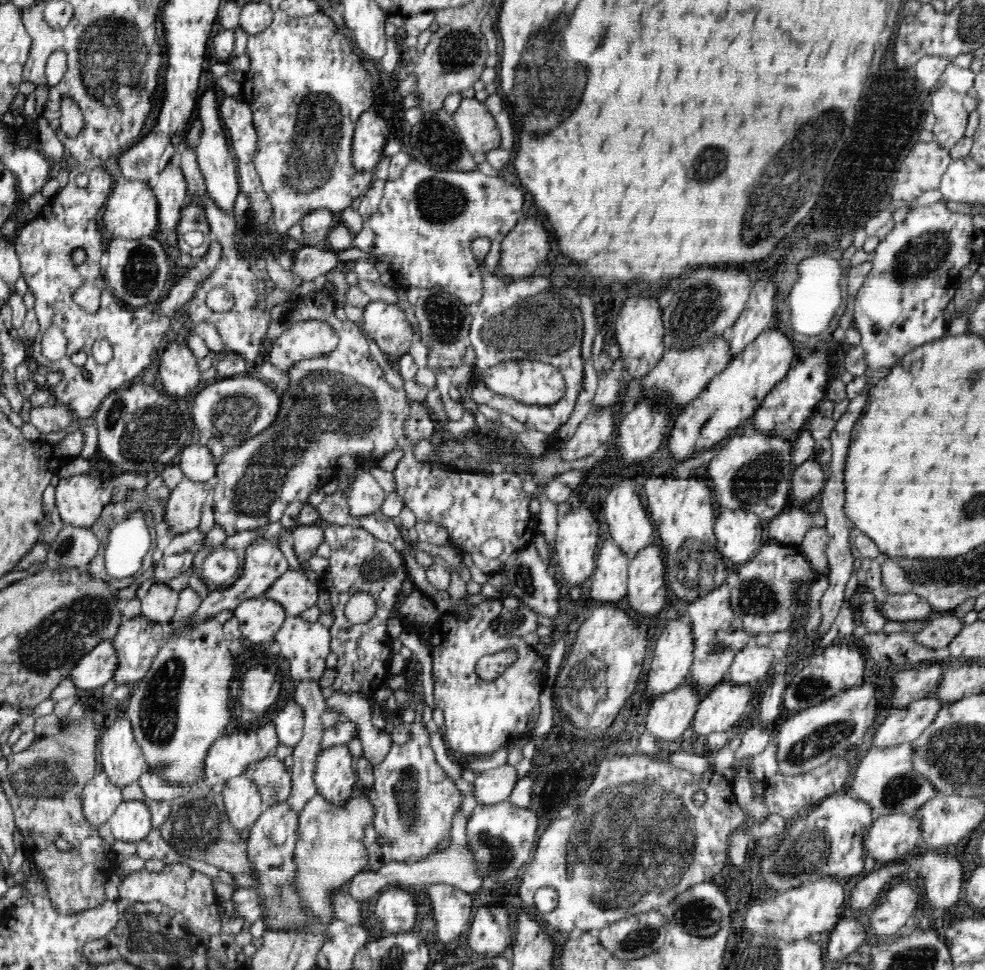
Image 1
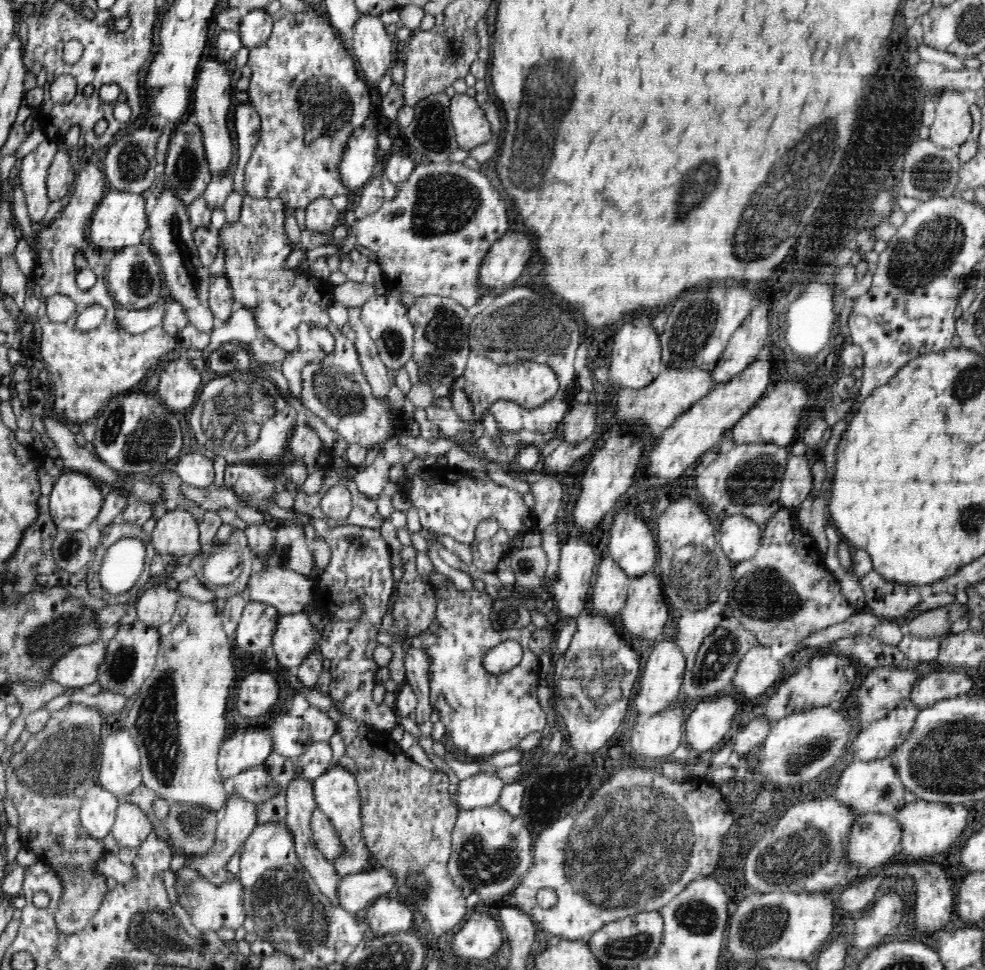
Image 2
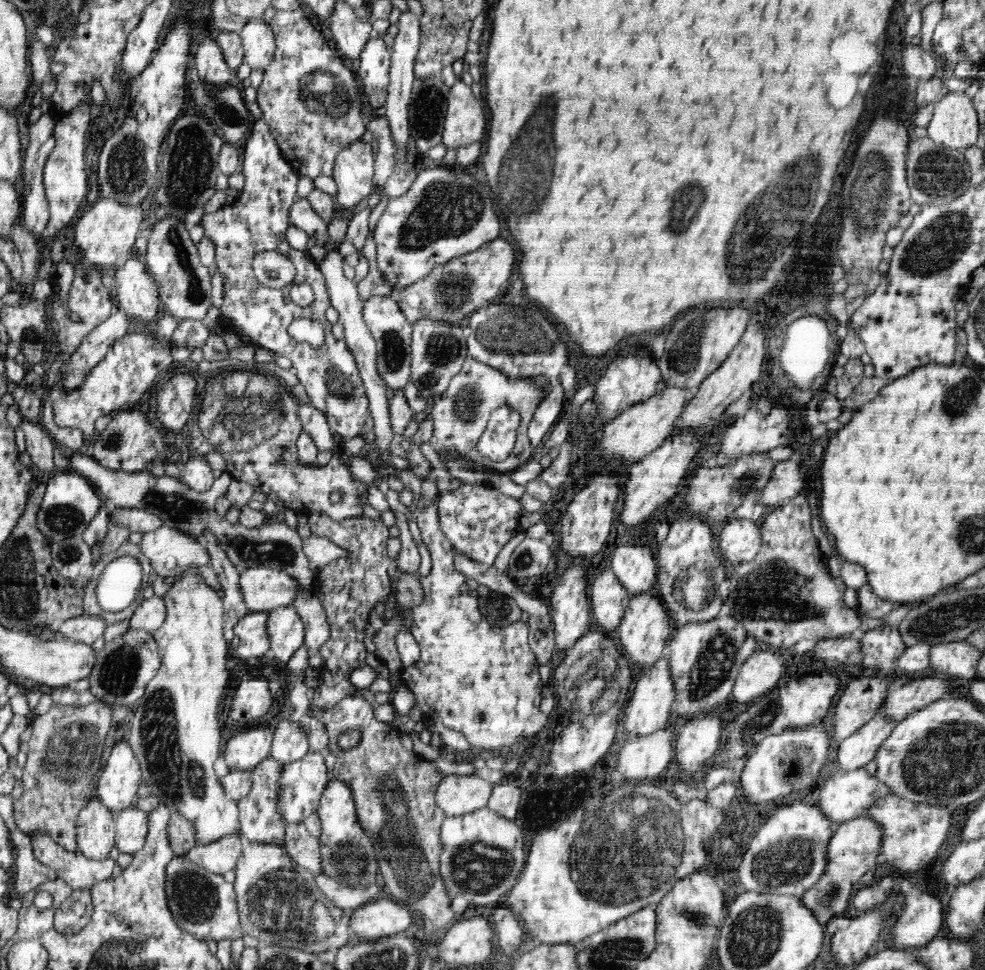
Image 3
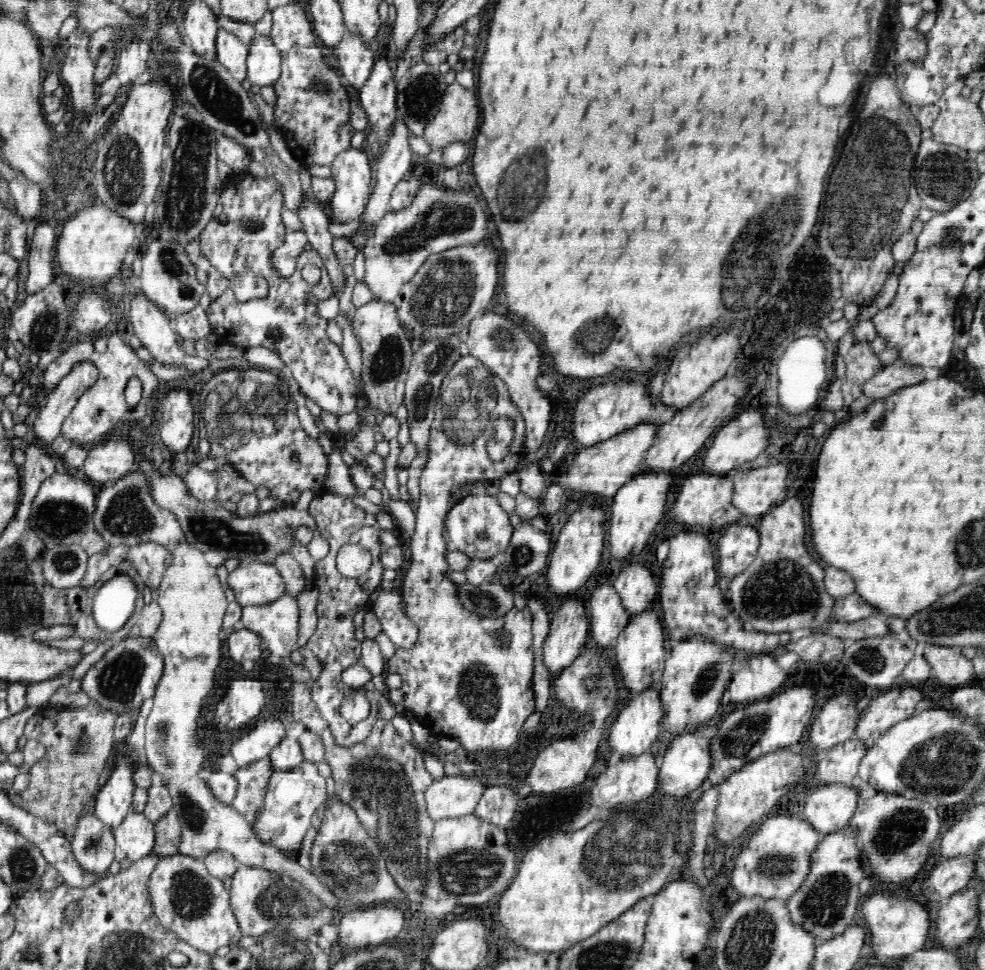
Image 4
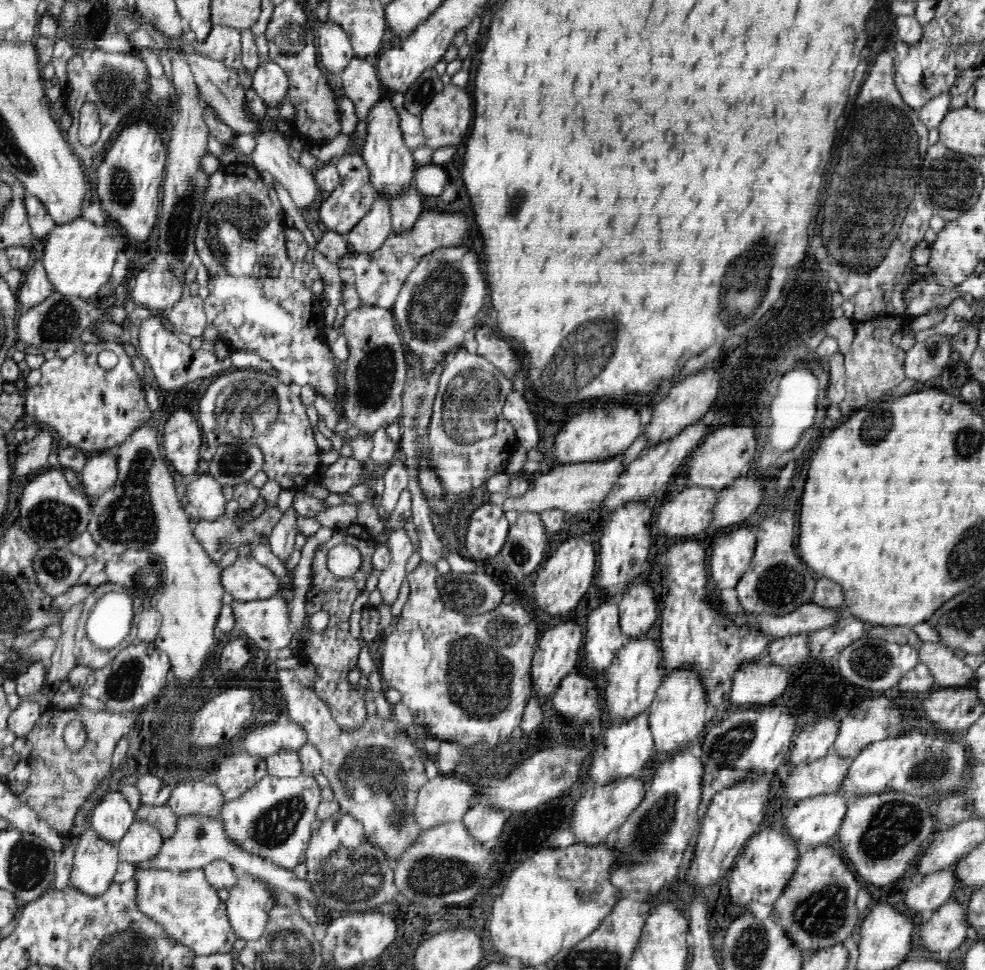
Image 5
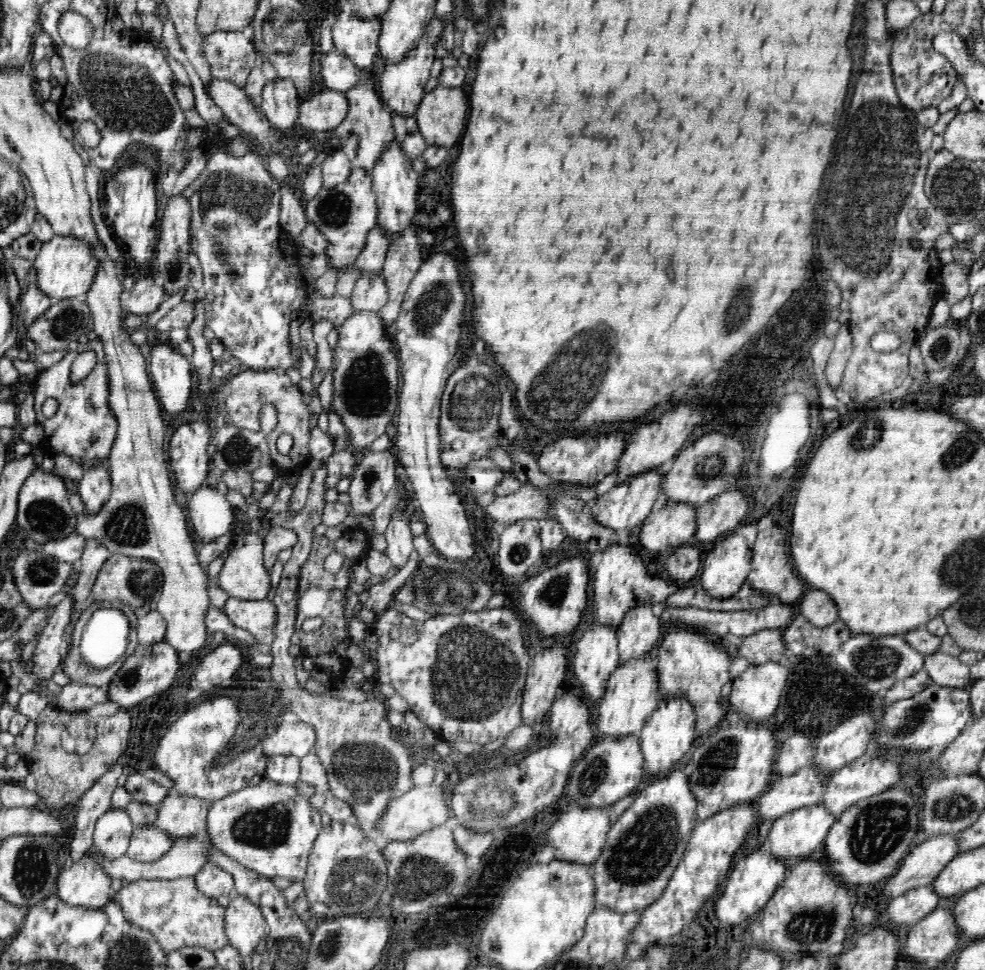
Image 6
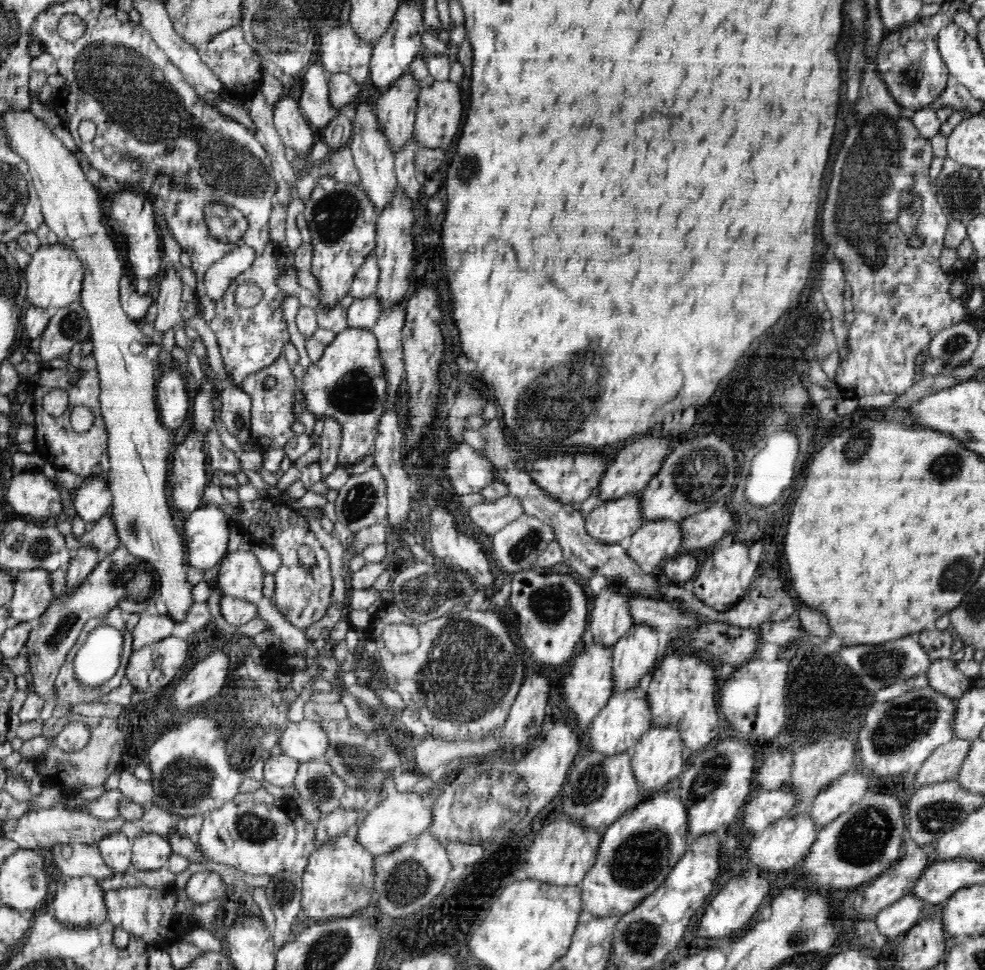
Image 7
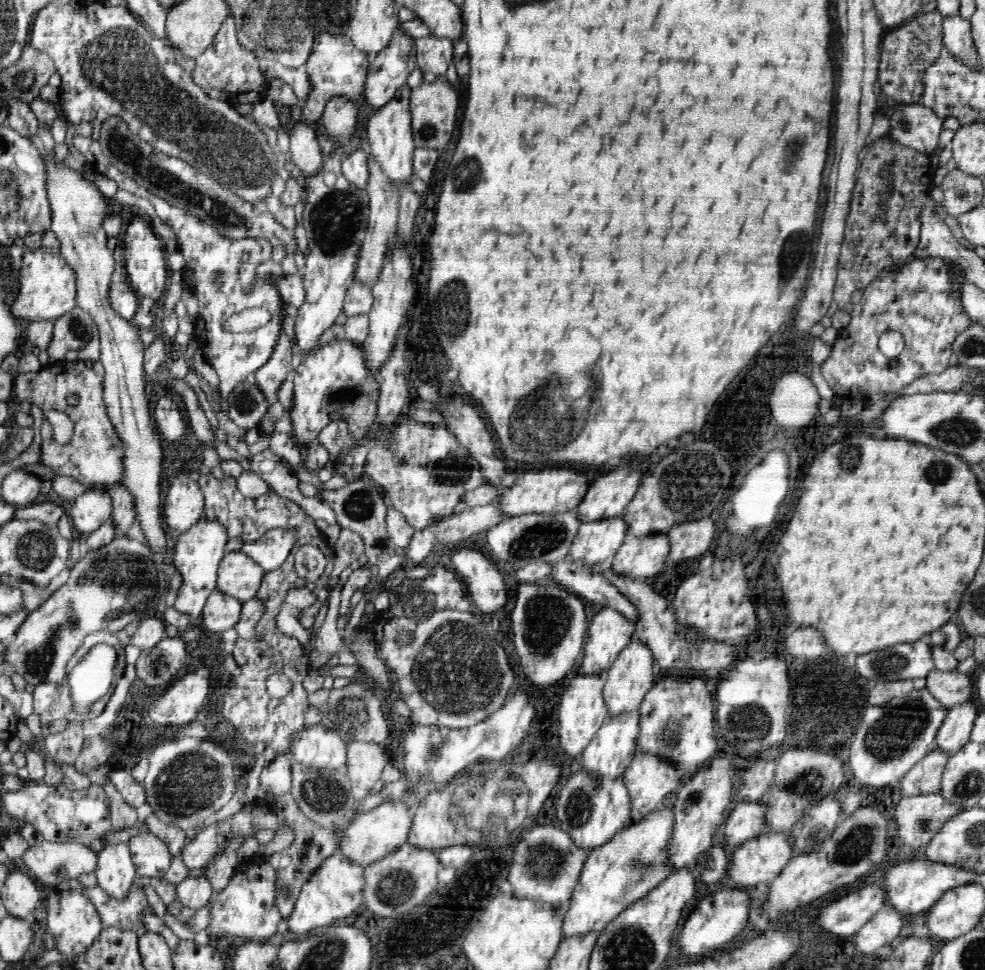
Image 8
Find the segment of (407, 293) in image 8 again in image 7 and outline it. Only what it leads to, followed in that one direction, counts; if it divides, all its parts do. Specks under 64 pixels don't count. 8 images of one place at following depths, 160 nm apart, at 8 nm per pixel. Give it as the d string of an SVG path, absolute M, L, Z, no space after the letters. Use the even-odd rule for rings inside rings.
M396 188L396 198L391 200L391 204L379 214L376 227L376 246L373 254L376 255L376 262L380 267L380 276L376 286L376 297L380 301L380 314L388 307L397 302L404 301L413 273L413 236L414 206L410 199L407 199L403 189Z

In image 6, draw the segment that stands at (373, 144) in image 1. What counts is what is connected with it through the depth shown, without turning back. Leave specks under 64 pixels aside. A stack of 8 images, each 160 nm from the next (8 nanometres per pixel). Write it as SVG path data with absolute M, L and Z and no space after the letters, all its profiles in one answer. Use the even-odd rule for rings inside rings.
M352 167L352 174L346 182L334 188L322 188L314 199L304 203L306 218L314 223L328 240L326 248L327 258L332 269L338 273L354 266L355 260L362 252L366 242L366 235L377 224L377 197L373 190L371 176L365 170Z

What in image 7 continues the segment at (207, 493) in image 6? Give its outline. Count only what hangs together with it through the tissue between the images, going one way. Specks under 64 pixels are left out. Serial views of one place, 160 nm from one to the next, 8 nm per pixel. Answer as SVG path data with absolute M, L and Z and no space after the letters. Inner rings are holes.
M203 504L187 516L184 540L188 567L204 571L215 568L228 554L232 520L214 504Z

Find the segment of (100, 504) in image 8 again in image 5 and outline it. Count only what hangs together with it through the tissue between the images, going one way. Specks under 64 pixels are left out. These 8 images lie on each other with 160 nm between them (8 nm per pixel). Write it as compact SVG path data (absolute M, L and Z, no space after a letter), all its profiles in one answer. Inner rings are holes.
M111 451L88 455L86 464L81 470L80 489L90 500L94 500L115 485L116 460L116 454L112 454Z

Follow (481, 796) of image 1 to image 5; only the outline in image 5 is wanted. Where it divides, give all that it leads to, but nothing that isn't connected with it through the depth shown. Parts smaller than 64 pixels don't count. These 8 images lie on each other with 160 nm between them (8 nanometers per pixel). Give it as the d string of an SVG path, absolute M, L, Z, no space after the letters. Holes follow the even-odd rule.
M439 775L425 782L416 796L417 804L413 810L416 823L420 825L421 830L426 830L444 823L462 821L462 816L466 815L475 803L478 791L474 789L470 783L452 776Z

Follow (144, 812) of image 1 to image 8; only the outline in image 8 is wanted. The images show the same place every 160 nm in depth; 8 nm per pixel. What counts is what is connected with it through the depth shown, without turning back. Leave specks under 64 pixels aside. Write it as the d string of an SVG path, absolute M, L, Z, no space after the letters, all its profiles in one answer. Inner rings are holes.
M151 830L132 836L128 845L136 874L160 879L168 872L174 856Z

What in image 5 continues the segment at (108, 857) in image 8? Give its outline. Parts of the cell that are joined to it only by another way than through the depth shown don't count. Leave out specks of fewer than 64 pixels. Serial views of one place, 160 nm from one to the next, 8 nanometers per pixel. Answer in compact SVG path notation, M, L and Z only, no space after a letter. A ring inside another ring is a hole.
M110 792L94 808L90 828L96 831L100 839L118 846L120 839L134 821L135 812L126 802L126 797L120 792Z

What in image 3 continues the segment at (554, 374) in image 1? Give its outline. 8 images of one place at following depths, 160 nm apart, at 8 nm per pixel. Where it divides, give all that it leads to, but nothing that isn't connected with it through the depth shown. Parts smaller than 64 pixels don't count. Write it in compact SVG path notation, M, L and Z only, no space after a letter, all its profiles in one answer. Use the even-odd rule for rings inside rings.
M468 355L461 371L451 378L448 388L433 399L430 414L433 418L433 433L429 442L436 452L454 452L466 460L484 464L486 468L492 468L494 472L512 473L517 468L496 468L496 466L506 466L506 464L482 456L476 449L476 444L486 430L486 422L489 421L491 412L502 405L510 406L516 409L521 416L522 446L514 448L516 454L512 454L512 462L508 466L522 466L530 461L532 454L536 454L536 451L532 445L530 446L529 436L526 436L526 426L532 420L540 400L544 398L544 390L548 390L544 381L536 381L533 377L509 375L501 369L486 365Z

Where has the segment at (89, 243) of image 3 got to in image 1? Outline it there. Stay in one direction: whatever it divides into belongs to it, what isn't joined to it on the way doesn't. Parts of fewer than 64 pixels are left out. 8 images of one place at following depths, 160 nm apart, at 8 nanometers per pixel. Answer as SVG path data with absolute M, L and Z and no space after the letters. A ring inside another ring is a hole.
M118 182L114 184L104 206L104 226L110 236L139 239L150 236L158 227L158 199L153 190L144 182Z

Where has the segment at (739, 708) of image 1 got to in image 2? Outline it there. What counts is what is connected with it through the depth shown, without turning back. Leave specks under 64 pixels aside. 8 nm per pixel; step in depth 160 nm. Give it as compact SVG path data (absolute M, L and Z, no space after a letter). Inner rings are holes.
M732 692L696 705L686 720L686 738L694 752L706 752L721 744L722 738L732 732L736 708Z

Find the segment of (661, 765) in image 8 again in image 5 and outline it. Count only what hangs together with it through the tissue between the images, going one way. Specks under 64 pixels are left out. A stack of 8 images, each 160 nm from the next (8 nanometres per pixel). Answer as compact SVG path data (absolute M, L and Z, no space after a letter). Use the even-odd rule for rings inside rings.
M689 666L665 675L656 698L648 708L648 725L654 734L654 746L658 752L674 754L684 748L695 746L700 741L710 718L707 710L708 701L705 700L704 685L700 684L700 678L697 670L689 669Z

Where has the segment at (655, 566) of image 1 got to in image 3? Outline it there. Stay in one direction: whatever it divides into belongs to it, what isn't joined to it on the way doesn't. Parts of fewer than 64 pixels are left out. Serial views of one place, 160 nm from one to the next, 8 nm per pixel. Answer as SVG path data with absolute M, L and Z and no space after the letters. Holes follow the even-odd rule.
M648 592L631 599L624 618L616 630L622 644L622 652L626 652L628 658L634 660L636 664L652 668L666 653L666 642L671 638L673 629L672 618L661 600L654 592Z

